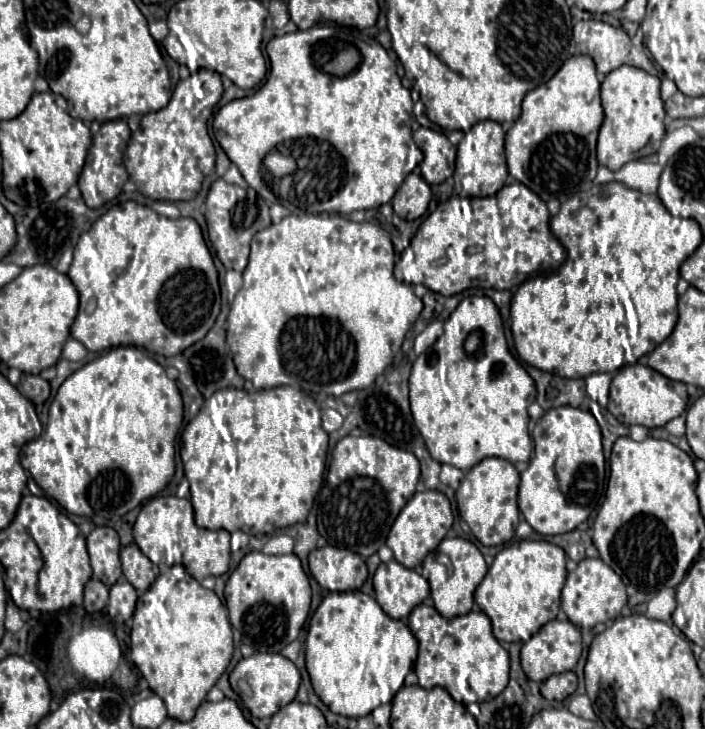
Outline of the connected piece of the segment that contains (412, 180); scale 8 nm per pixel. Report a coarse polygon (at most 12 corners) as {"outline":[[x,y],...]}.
{"outline":[[411,173],[391,203],[399,217],[419,219],[431,201],[429,183]]}

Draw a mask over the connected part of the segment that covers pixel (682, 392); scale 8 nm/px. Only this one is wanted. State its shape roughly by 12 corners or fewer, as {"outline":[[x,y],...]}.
{"outline":[[639,363],[613,377],[607,409],[625,425],[663,427],[687,387]]}

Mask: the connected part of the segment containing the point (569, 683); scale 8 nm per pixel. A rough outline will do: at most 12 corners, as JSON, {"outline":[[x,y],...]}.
{"outline":[[573,671],[551,675],[541,683],[545,699],[563,701],[577,689]]}

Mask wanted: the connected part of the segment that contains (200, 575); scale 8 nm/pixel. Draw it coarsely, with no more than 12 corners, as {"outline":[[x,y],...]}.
{"outline":[[149,499],[139,549],[203,581],[229,569],[229,533],[195,525],[191,501]]}

